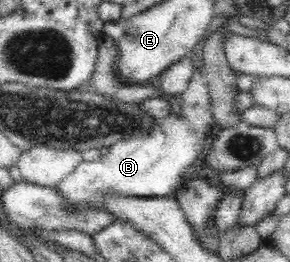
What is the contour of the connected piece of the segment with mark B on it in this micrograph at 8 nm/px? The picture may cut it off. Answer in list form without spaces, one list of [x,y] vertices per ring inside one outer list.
[[[194,68],[193,78],[191,78],[191,86],[181,94],[180,115],[171,112],[171,116],[167,118],[157,119],[157,127],[153,134],[149,134],[150,138],[129,138],[129,140],[121,140],[117,144],[113,144],[108,149],[108,154],[100,156],[94,161],[81,161],[77,166],[61,179],[61,182],[54,186],[54,192],[58,194],[58,198],[67,205],[67,211],[71,215],[81,215],[82,213],[97,213],[98,211],[107,210],[107,204],[113,196],[133,196],[137,199],[153,199],[155,197],[170,196],[172,190],[187,172],[191,172],[191,166],[198,162],[205,152],[206,139],[210,135],[213,126],[213,114],[211,111],[210,97],[206,89],[206,81],[201,69]]]

